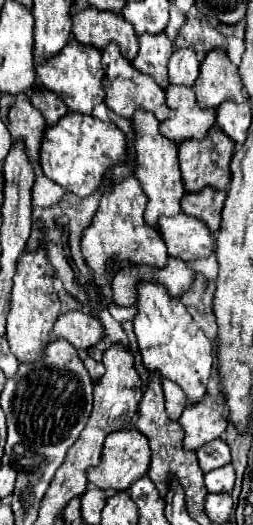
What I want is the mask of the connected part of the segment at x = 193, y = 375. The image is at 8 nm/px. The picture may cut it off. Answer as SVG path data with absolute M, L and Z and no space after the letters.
M153 282L137 284L137 316L133 318L133 332L137 336L137 346L141 360L147 370L157 370L163 378L173 380L187 394L191 404L199 402L209 384L211 364L213 364L213 344L203 334L201 328L193 324L179 298L171 298L167 288Z

